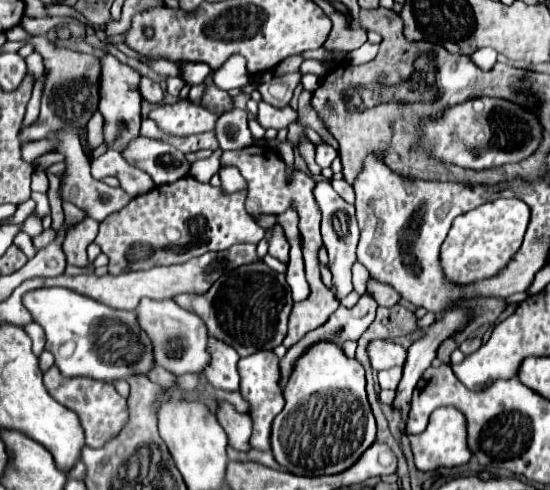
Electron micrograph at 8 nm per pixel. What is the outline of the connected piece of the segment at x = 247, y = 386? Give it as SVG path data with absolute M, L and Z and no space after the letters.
M259 350L247 358L239 360L239 374L241 374L241 394L243 398L253 406L251 418L253 418L253 436L251 446L257 450L269 450L269 434L271 434L271 422L273 418L283 410L283 392L279 390L279 358L269 350Z

